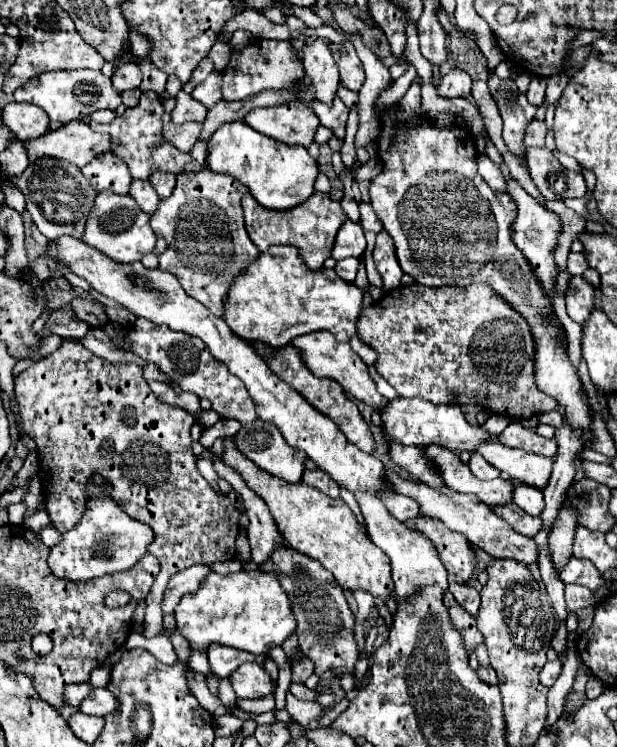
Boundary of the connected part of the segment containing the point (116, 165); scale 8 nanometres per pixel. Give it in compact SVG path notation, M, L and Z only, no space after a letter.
M112 152L98 156L90 164L82 168L82 174L92 182L94 190L112 190L116 194L128 194L132 176L124 160L114 156Z

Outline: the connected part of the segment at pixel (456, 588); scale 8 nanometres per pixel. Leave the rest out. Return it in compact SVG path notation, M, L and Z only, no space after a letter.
M450 584L448 590L452 592L454 600L462 608L466 608L468 614L472 614L472 616L478 614L478 608L480 608L480 592L474 586L470 586L470 584Z

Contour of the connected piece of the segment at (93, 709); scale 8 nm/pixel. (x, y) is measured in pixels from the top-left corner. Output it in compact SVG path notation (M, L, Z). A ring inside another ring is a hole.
M94 688L92 694L80 704L80 712L90 716L106 716L116 712L118 704L120 702L116 700L116 696L112 696L112 692L108 692L106 688Z

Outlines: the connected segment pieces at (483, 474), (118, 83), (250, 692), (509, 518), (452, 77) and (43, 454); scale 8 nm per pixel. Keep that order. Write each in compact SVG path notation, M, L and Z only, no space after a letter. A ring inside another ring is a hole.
M472 454L472 458L470 458L470 470L472 470L472 474L478 478L478 480L494 480L494 478L498 478L500 476L500 472L496 470L496 468L492 468L492 464L488 464L480 454Z
M128 62L128 64L122 64L120 68L116 68L114 76L112 76L112 84L118 92L124 92L124 90L134 90L138 88L142 82L142 76L140 76L140 68L138 64L134 62Z
M254 662L242 664L236 672L230 674L234 692L240 698L264 698L268 694L274 694L276 684L274 680L268 676L268 672Z
M514 502L512 504L500 504L500 508L494 506L492 510L496 510L496 514L500 518L504 518L516 532L520 532L520 534L524 534L528 538L536 536L536 532L542 528L542 520L540 518L528 516L524 510L516 508Z
M454 68L452 72L448 72L448 74L440 80L440 84L438 84L436 90L438 90L438 94L444 96L444 98L456 98L456 96L466 98L466 96L470 94L470 86L472 86L470 76L468 76L466 72L462 72L462 70Z
M62 342L62 346L60 346L54 354L38 360L34 366L30 366L28 370L24 370L24 372L16 378L16 388L14 388L14 392L16 392L16 402L18 402L18 406L20 406L20 416L22 416L24 432L26 432L26 434L36 442L36 446L38 446L38 462L40 462L38 476L40 476L40 480L42 480L42 490L44 490L44 496L46 496L46 498L44 498L44 500L46 500L46 510L48 510L48 514L50 514L50 518L52 518L52 522L56 524L56 530L58 530L60 534L72 530L74 524L80 522L80 518L82 518L82 514L84 514L84 504L88 502L88 496L84 496L84 486L86 486L88 480L90 480L92 476L96 476L96 474L98 474L102 480L108 482L106 494L108 494L116 504L120 504L120 506L124 508L124 512L128 512L128 516L140 520L140 522L144 522L144 524L148 524L148 526L154 530L156 536L154 536L152 544L148 546L148 552L158 558L158 562L160 562L160 574L156 576L156 580L154 580L154 584L152 584L152 588L150 588L150 592L148 592L148 596L146 596L144 636L146 636L146 638L156 636L156 632L162 630L162 618L164 618L164 616L162 616L160 604L162 604L162 600L164 600L164 590L166 590L166 586L168 586L168 580L170 580L176 572L180 572L180 570L184 570L184 568L188 568L188 566L224 562L224 560L232 560L232 558L236 556L234 542L236 542L236 538L238 538L238 510L236 510L236 506L228 500L228 496L216 494L216 492L212 490L212 486L202 478L202 474L200 474L198 468L196 468L196 456L192 454L192 438L190 438L190 428L192 428L192 424L194 424L194 418L192 418L188 412L184 412L182 408L176 408L176 406L170 406L170 404L160 404L160 400L156 400L156 396L152 396L146 380L142 378L142 370L140 370L138 364L124 364L124 362L108 362L108 360L102 360L102 358L94 356L90 350L86 350L82 344L78 344L78 342Z

